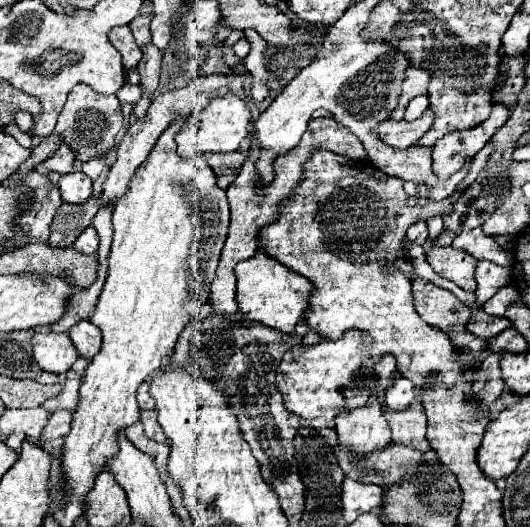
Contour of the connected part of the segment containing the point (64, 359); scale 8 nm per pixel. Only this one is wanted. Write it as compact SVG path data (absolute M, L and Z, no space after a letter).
M39 330L33 336L33 358L41 370L65 374L77 360L77 350L67 334Z

